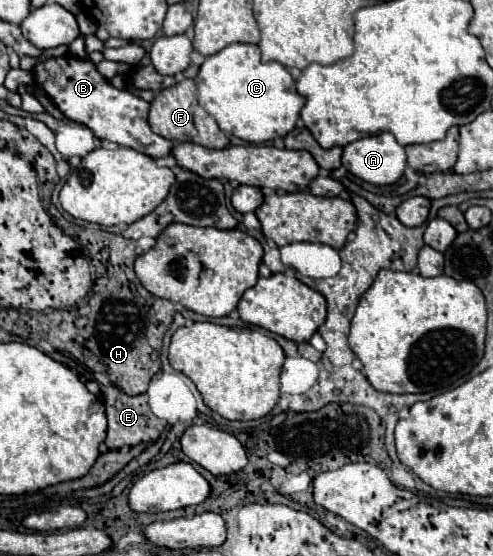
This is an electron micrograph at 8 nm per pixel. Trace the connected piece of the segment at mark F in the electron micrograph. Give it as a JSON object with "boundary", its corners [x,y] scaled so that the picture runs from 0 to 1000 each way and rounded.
{"boundary":[[[373,142],[369,149],[357,149],[341,160],[329,160],[312,182],[304,185],[304,207],[300,207],[300,221],[308,228],[312,239],[329,243],[333,250],[369,257],[402,257],[410,264],[426,264],[426,268],[454,268],[462,264],[462,243],[454,236],[446,236],[446,228],[438,225],[434,210],[422,207],[406,189],[402,189],[402,160],[398,149],[389,142]]]}

